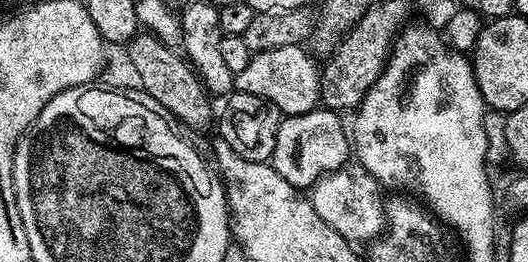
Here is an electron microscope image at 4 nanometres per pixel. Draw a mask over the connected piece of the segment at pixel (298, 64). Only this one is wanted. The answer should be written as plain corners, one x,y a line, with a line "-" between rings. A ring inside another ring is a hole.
278,46
278,50
266,50
252,55
246,70
235,73
235,91
246,94
258,94
278,106
284,116
297,116
314,110
320,103
321,65
313,59
307,47
-
309,56
309,57
308,57
-
312,60
313,61
312,61

